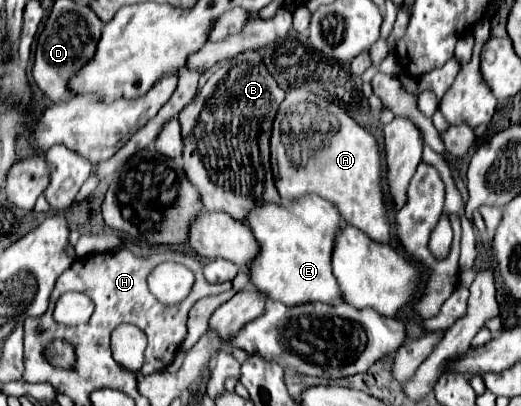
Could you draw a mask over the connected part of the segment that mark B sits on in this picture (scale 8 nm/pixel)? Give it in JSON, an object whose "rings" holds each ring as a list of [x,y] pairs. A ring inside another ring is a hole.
{"rings":[[[249,49],[213,71],[195,99],[181,111],[185,171],[201,191],[205,211],[223,211],[245,223],[253,207],[283,203],[269,161],[271,129],[283,99],[285,93],[267,71],[261,55]]]}

